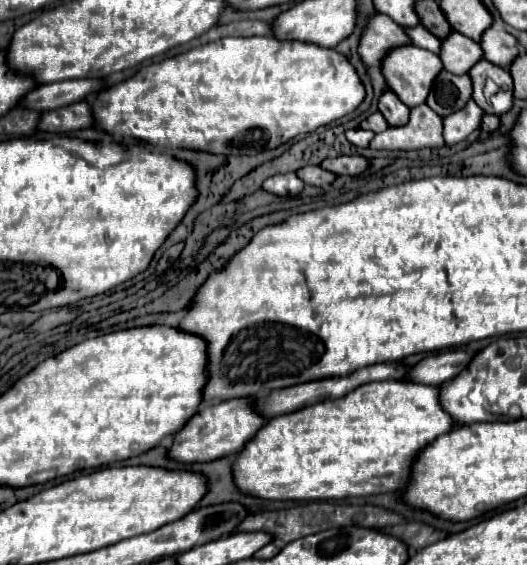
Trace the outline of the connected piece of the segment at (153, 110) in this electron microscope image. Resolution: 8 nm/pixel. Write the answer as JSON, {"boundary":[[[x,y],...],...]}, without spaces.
{"boundary":[[[226,37],[142,67],[134,77],[98,93],[92,101],[92,111],[98,125],[112,135],[120,133],[152,145],[186,147],[218,155],[252,155],[352,113],[364,97],[366,91],[354,65],[336,49],[296,39]]]}

